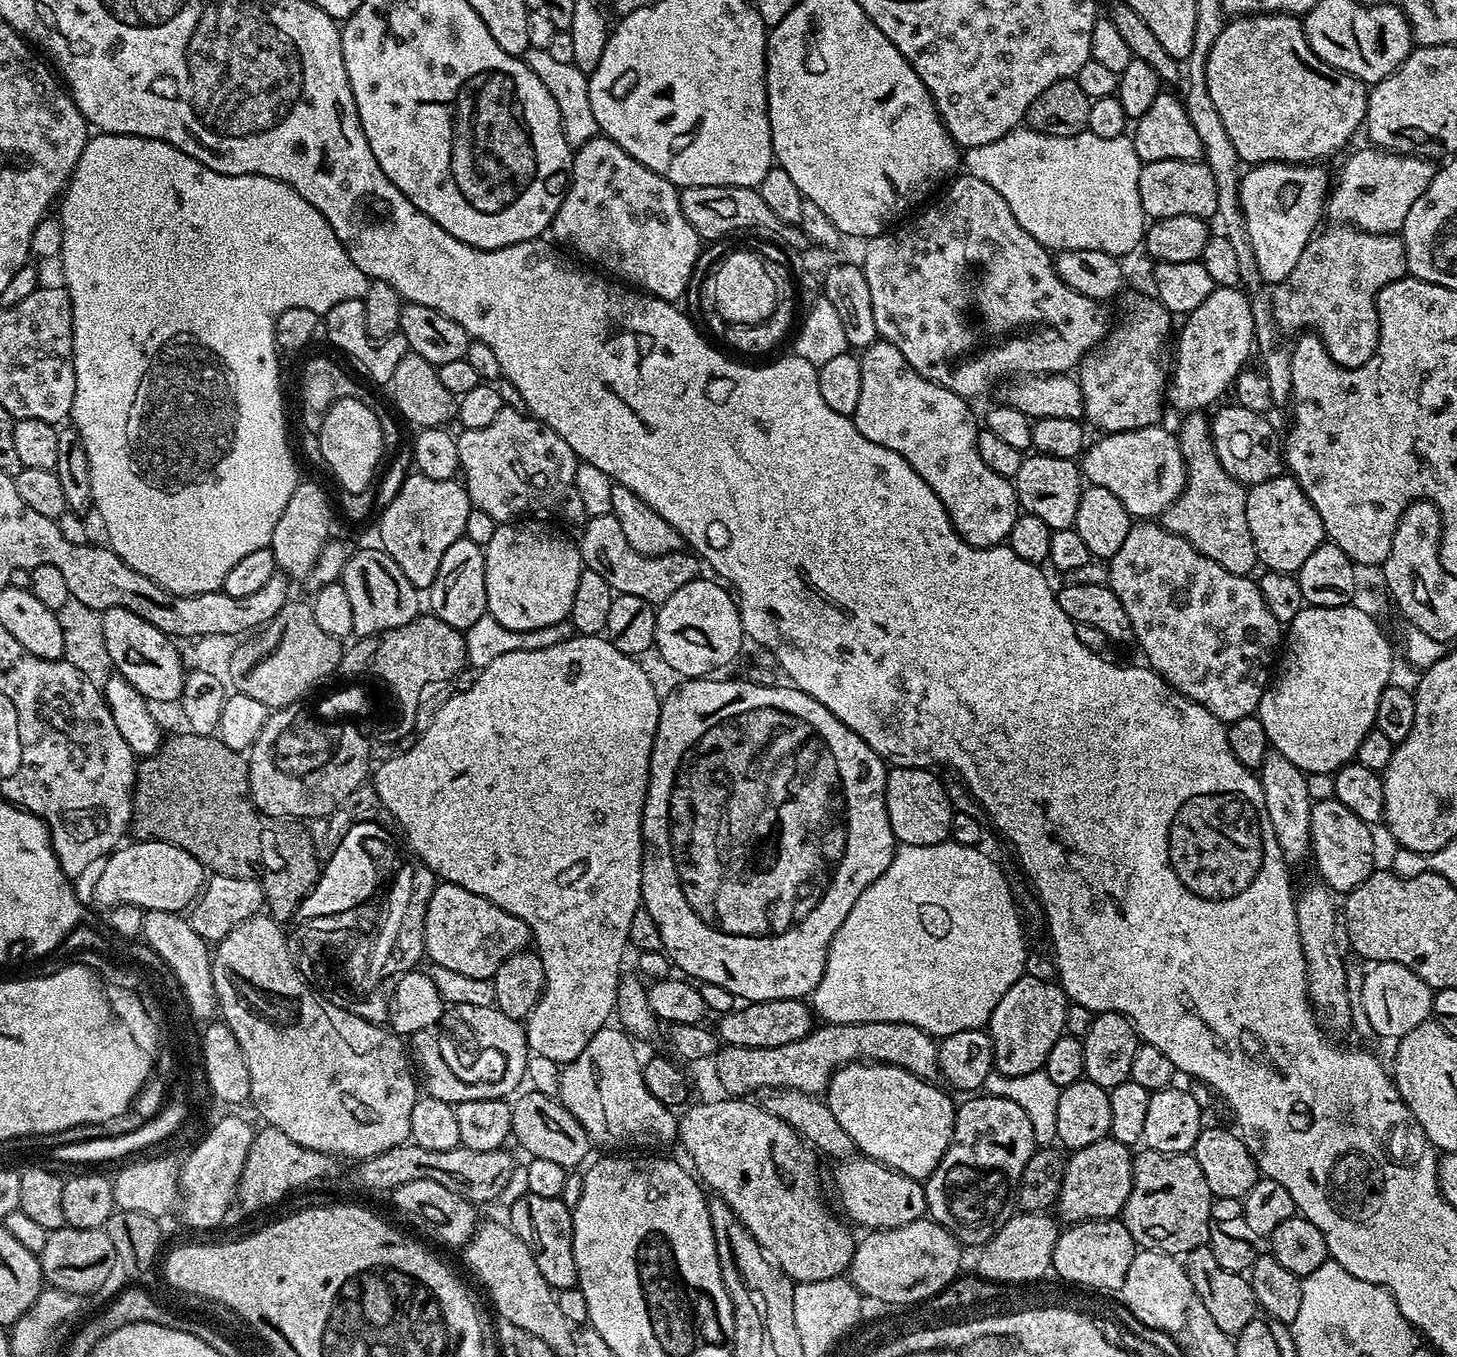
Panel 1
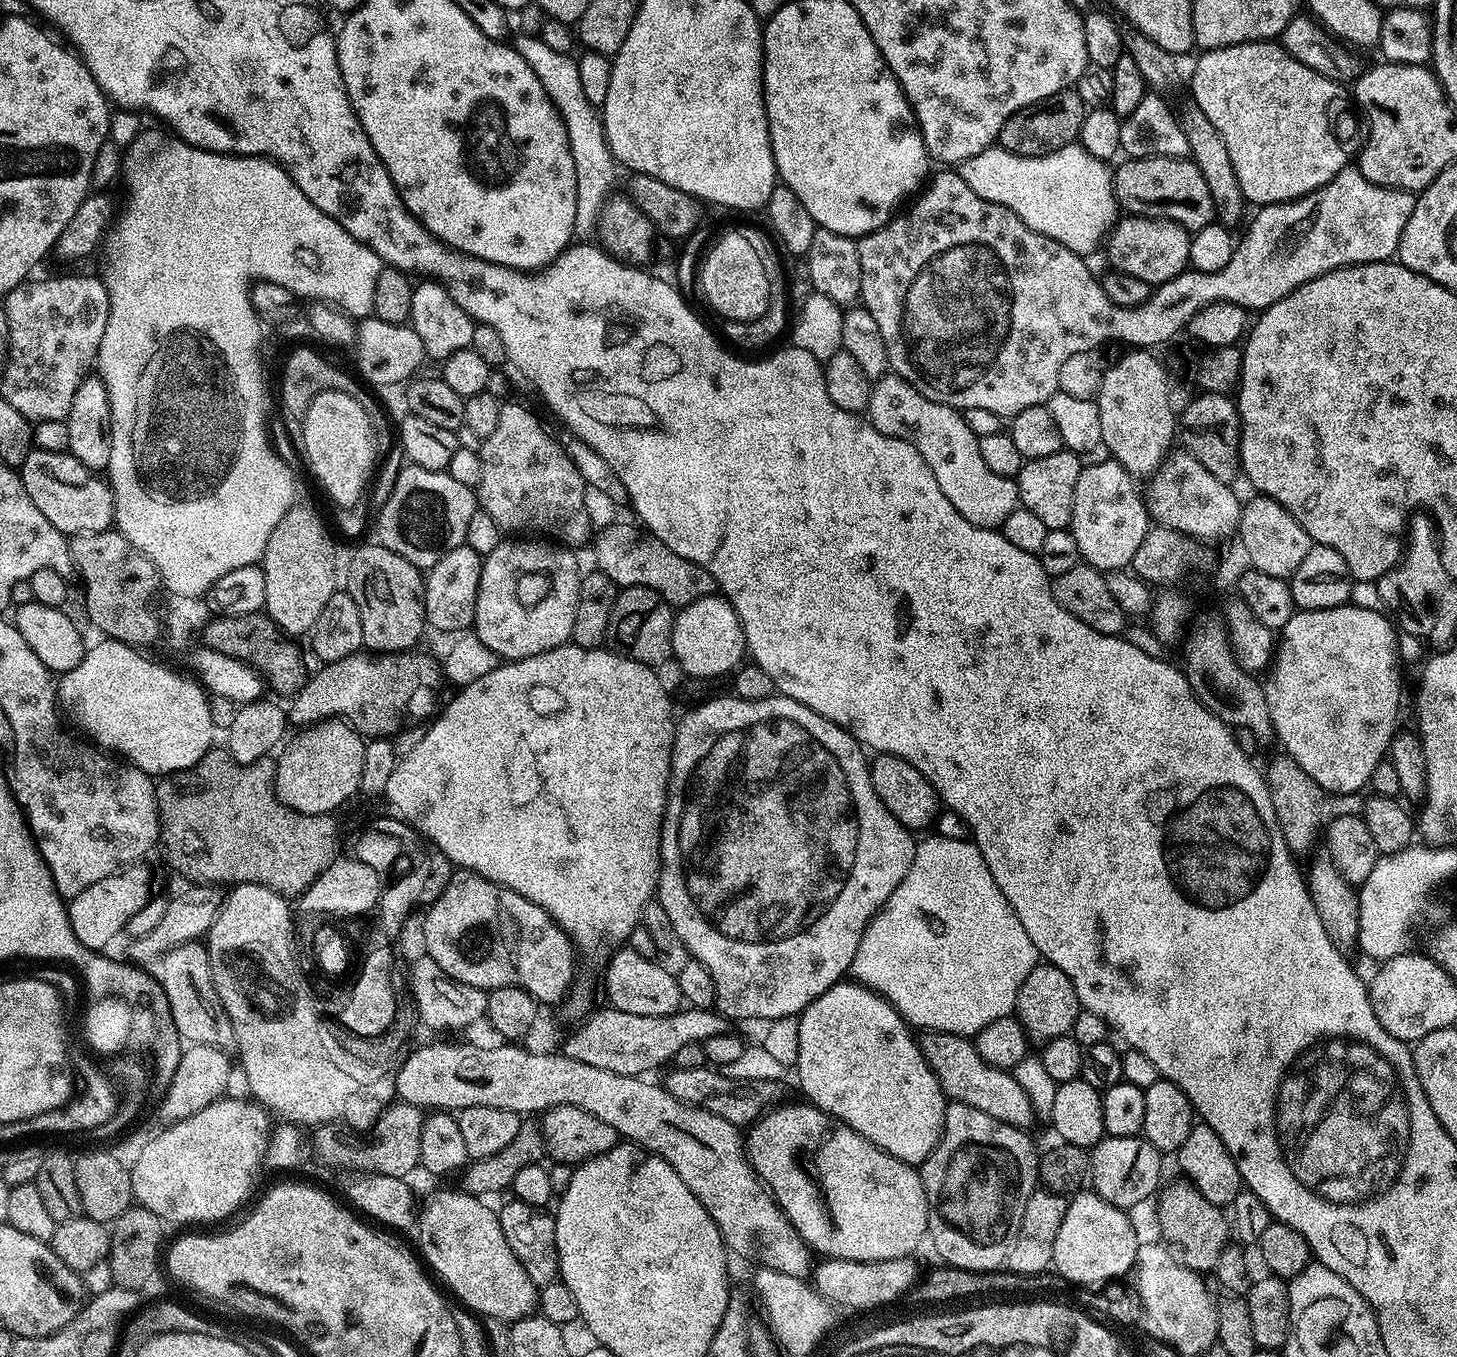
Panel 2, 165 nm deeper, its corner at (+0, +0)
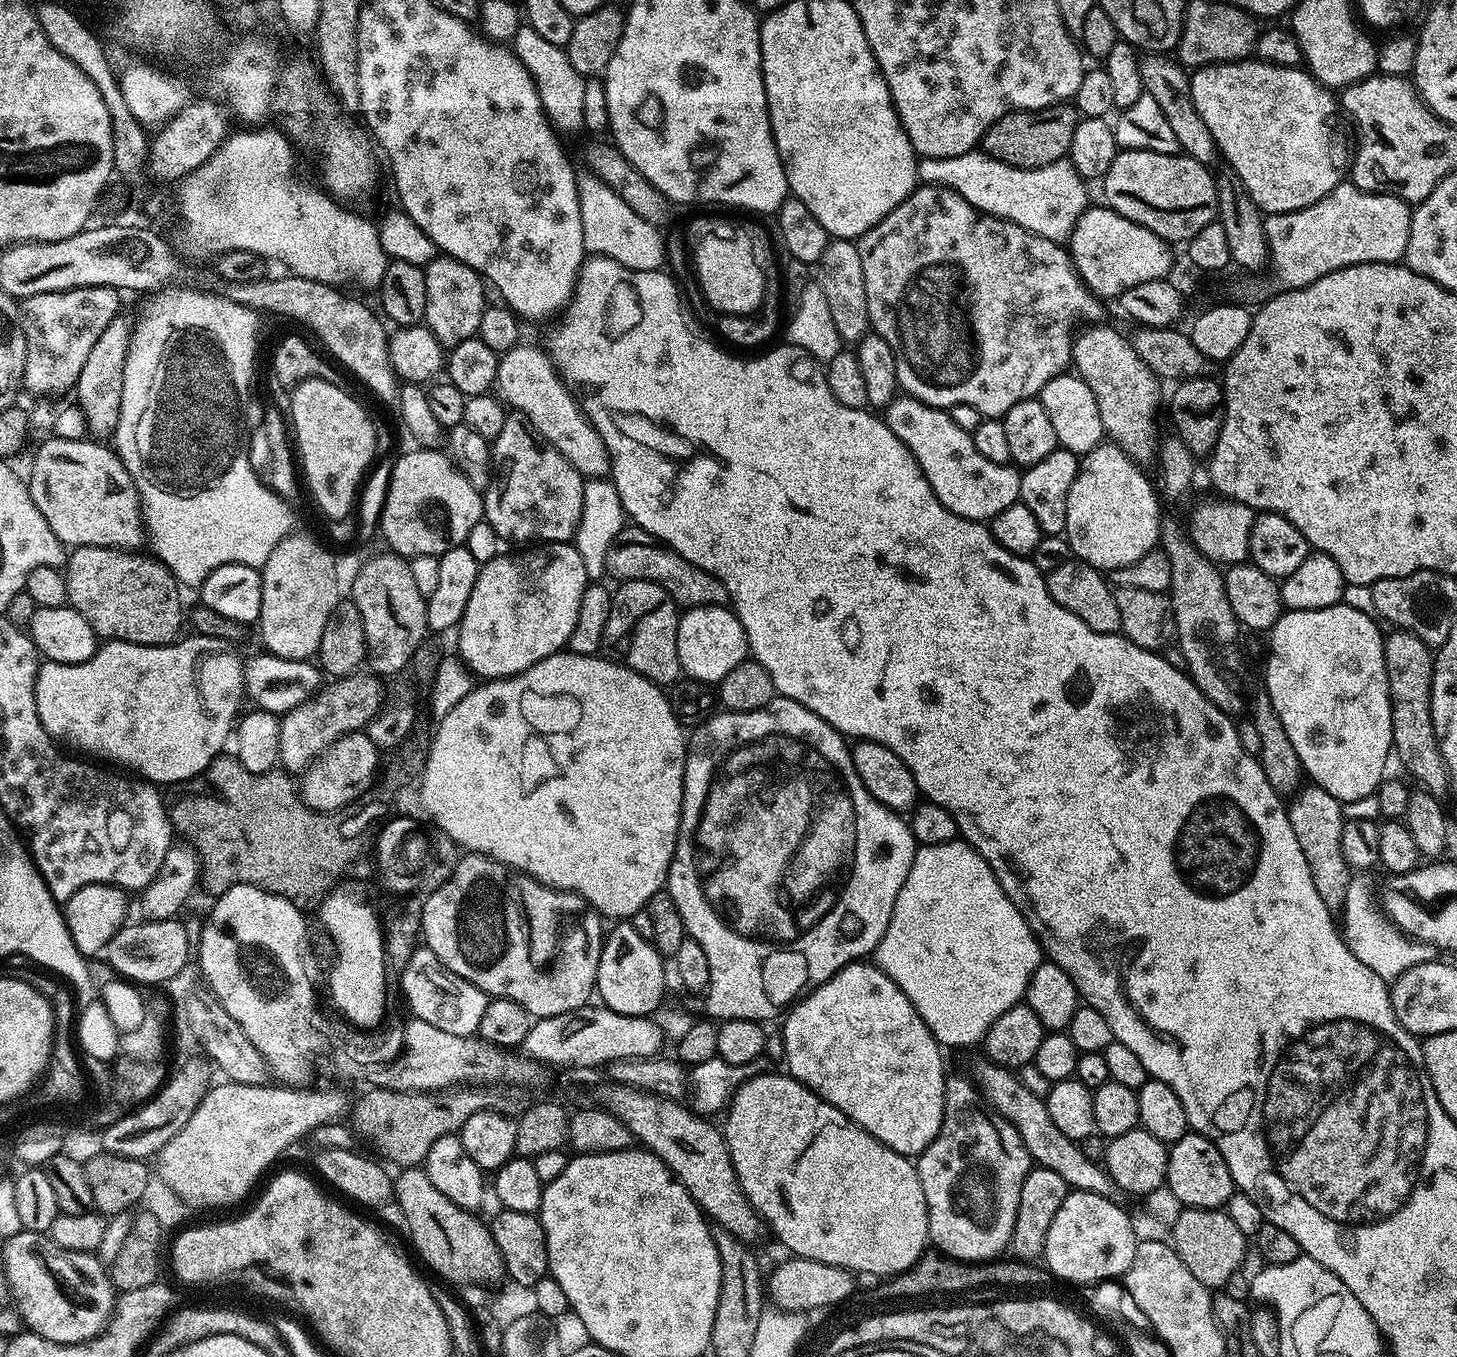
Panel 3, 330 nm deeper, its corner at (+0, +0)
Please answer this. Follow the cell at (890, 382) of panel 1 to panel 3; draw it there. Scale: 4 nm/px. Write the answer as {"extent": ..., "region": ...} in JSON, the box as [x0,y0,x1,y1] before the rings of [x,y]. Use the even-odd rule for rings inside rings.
{"extent":[886,394,1020,522],"region":[[[907,394],[897,395],[886,409],[886,423],[914,454],[938,502],[964,520],[990,522],[1020,498],[1020,472],[1012,464],[990,462],[978,454],[972,433],[954,422],[951,411],[935,408]]]}

